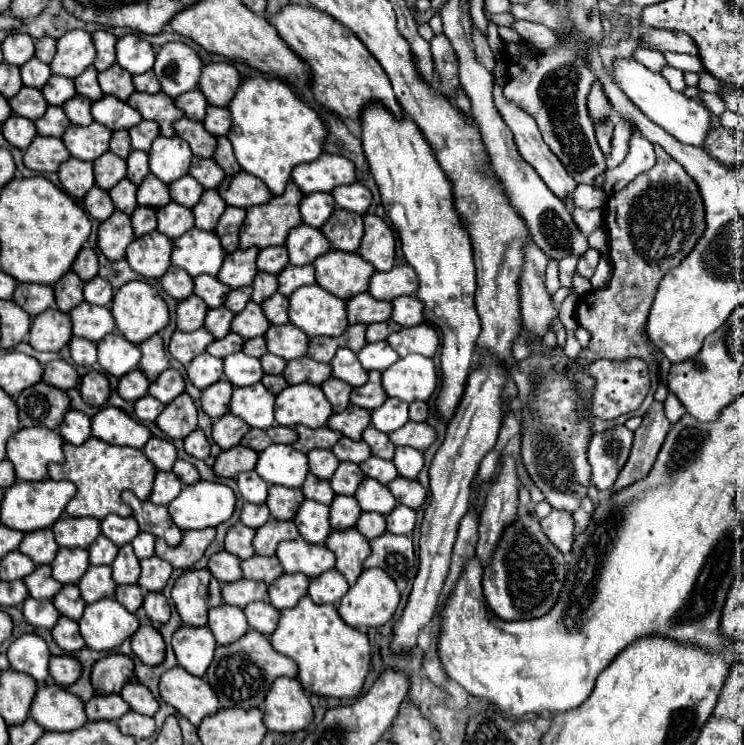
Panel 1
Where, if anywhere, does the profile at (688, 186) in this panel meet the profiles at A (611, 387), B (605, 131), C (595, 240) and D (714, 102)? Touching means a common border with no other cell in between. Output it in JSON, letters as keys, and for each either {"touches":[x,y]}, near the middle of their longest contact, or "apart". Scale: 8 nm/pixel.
{"A":{"touches":[595,384]},"B":"apart","C":{"touches":[608,237]},"D":"apart"}

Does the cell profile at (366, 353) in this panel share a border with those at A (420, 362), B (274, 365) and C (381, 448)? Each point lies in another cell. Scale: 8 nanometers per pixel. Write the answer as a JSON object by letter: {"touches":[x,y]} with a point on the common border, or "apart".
{"A":{"touches":[393,363]},"B":"apart","C":"apart"}

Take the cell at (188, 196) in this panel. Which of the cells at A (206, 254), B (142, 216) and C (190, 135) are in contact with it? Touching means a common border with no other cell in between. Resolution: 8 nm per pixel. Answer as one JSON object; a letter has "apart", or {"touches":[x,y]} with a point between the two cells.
{"A":"apart","B":"apart","C":"apart"}

